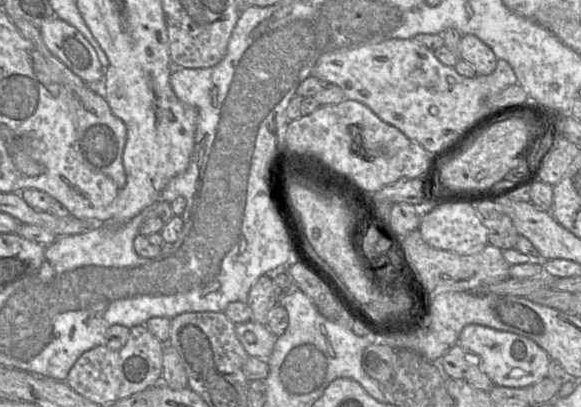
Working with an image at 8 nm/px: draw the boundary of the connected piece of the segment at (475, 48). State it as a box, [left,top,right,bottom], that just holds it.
[460,34,497,75]

